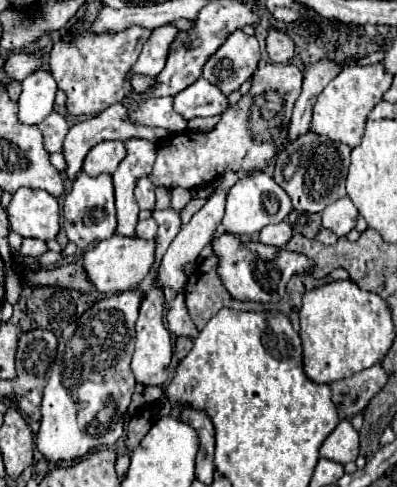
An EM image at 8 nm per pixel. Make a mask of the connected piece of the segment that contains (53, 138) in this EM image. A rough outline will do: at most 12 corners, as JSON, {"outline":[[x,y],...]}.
{"outline":[[50,113],[40,125],[44,149],[62,151],[68,123],[60,113]]}

